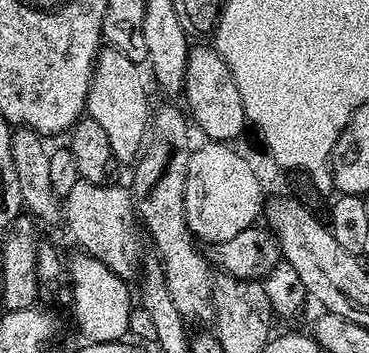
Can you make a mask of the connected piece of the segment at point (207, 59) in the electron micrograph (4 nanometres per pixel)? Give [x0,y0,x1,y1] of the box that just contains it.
[184,44,247,144]

